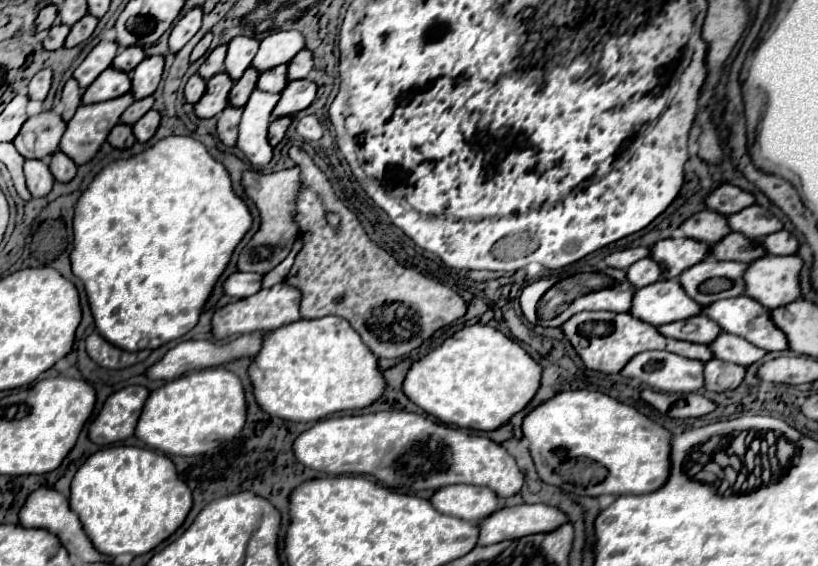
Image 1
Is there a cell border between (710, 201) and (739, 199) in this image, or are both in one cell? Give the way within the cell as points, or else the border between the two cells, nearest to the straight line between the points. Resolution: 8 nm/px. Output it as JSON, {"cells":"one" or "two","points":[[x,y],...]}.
{"cells":"one","points":[[718,196],[729,199]]}

